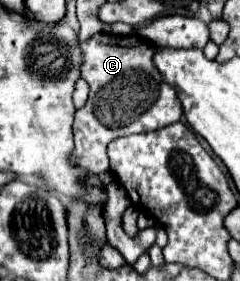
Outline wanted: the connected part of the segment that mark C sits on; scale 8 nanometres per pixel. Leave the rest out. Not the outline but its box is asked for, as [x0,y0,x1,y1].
[71,33,181,175]

